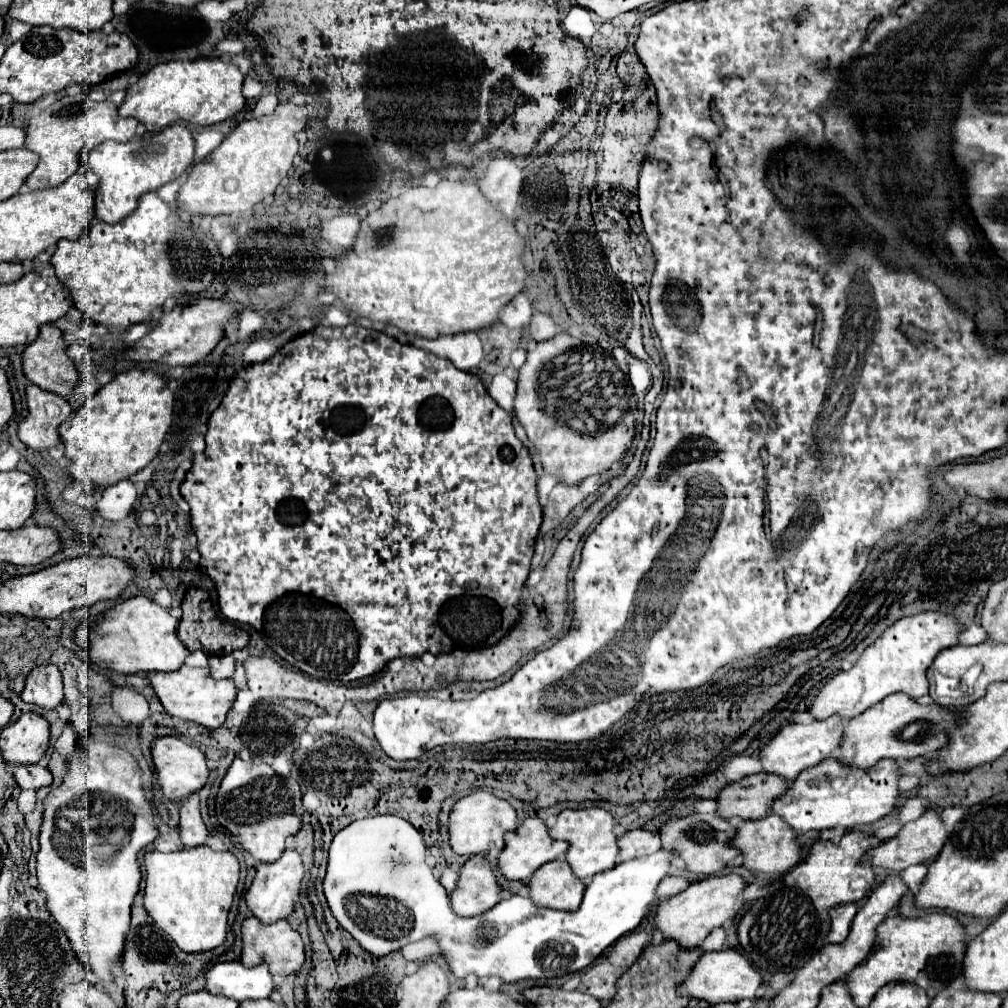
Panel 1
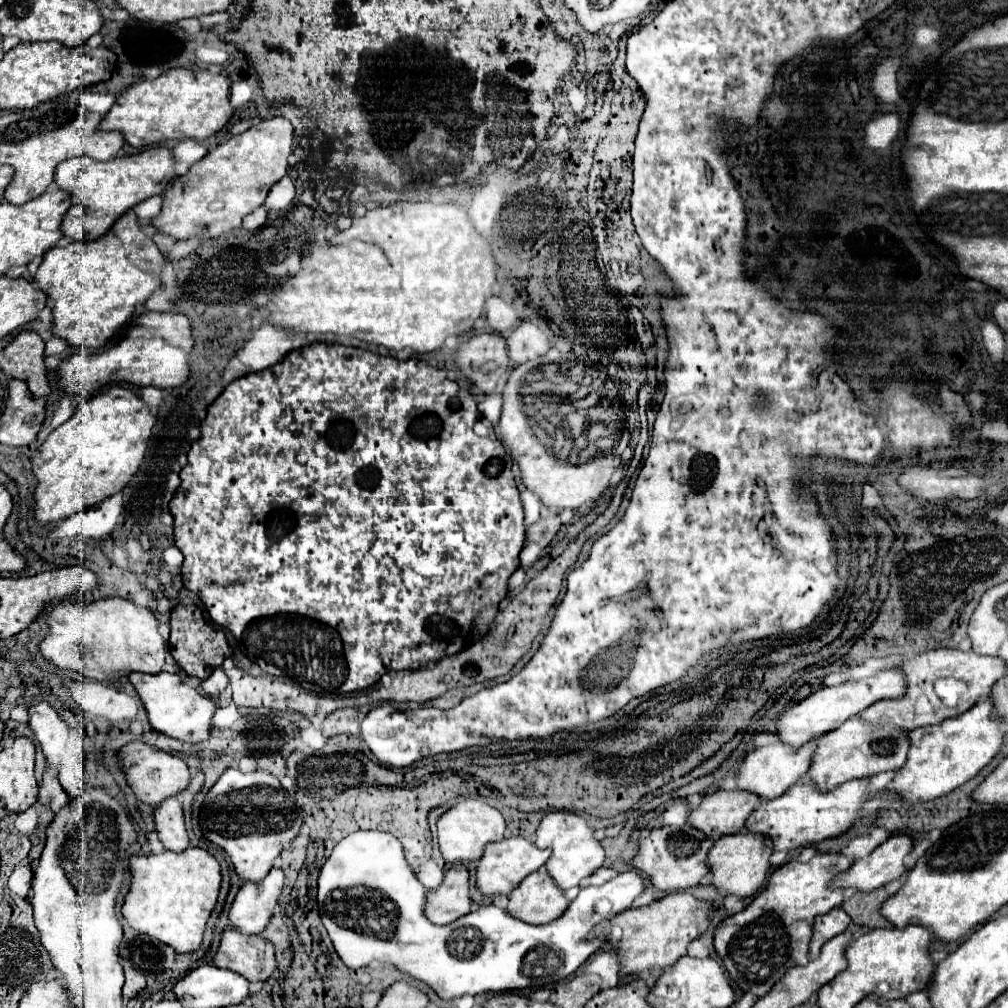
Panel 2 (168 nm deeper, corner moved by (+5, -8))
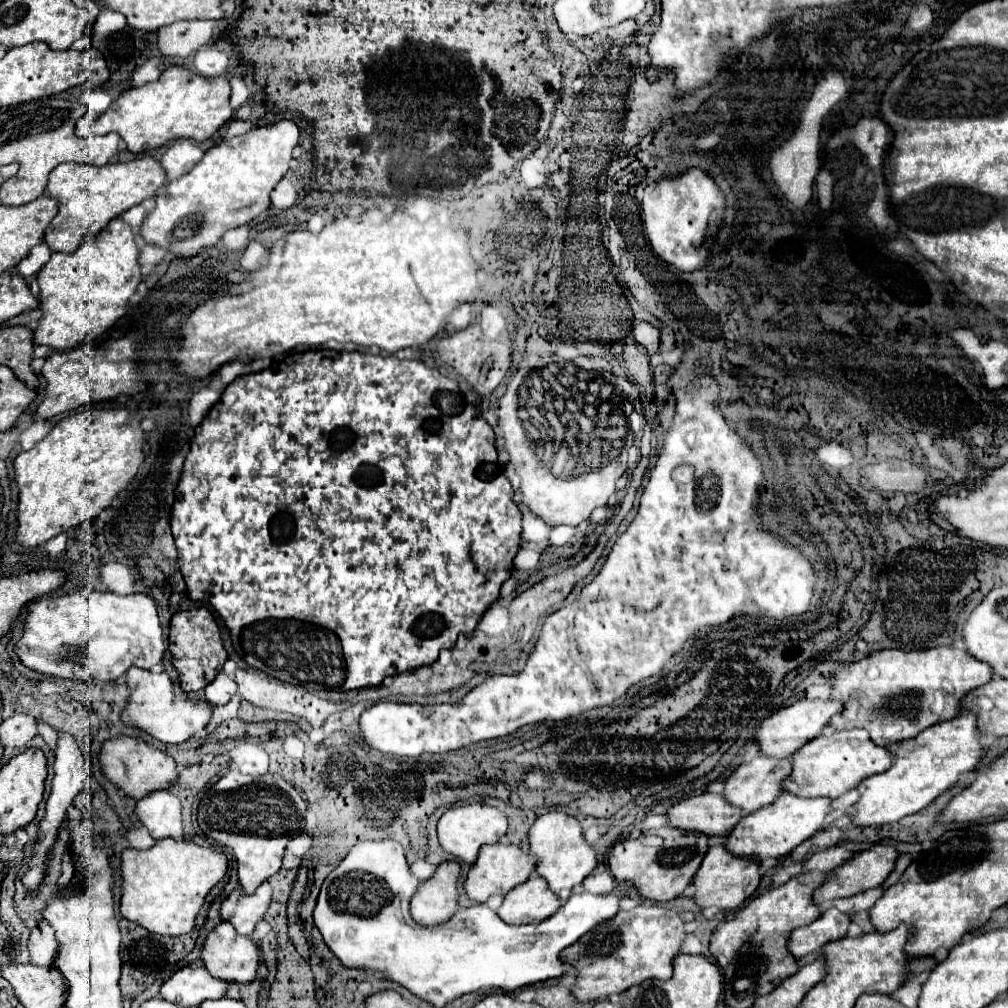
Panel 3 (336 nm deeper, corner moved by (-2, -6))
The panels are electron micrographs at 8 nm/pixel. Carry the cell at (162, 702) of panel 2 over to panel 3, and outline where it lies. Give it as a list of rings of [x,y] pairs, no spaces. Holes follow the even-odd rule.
[[[131,667],[127,671],[127,687],[129,699],[125,709],[121,711],[121,723],[125,723],[127,727],[135,727],[143,733],[149,733],[161,743],[183,743],[195,731],[203,729],[211,719],[213,705],[201,701],[195,703],[189,701],[183,693],[177,693],[177,685],[171,685],[171,679],[165,671],[151,673],[139,667]]]

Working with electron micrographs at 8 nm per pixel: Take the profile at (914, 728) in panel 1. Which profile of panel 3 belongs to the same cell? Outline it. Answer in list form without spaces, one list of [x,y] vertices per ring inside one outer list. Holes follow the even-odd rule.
[[[851,729],[851,731],[835,731],[825,733],[811,743],[803,745],[799,753],[793,755],[793,771],[783,781],[783,791],[795,793],[799,797],[839,797],[845,791],[859,785],[869,775],[883,773],[891,767],[893,755],[885,747],[877,747],[865,729]]]

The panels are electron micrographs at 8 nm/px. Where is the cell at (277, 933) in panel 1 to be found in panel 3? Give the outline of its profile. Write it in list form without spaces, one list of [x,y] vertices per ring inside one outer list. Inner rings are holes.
[[[223,921],[207,935],[201,961],[213,977],[247,983],[257,977],[259,947]]]

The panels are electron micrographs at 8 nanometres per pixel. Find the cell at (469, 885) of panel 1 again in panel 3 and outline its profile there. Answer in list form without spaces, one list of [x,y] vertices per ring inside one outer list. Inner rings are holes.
[[[443,861],[427,881],[421,881],[411,899],[411,917],[419,925],[433,927],[449,921],[447,917],[451,917],[457,907],[457,877],[459,865],[455,861]]]

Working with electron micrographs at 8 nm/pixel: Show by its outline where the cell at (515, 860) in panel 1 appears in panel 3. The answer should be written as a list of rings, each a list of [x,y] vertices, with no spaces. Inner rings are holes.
[[[495,843],[495,845],[483,845],[479,849],[477,861],[471,865],[463,889],[465,895],[475,903],[485,903],[491,895],[505,895],[513,887],[525,883],[529,875],[535,871],[535,857],[529,853],[523,853],[517,845],[511,843]]]

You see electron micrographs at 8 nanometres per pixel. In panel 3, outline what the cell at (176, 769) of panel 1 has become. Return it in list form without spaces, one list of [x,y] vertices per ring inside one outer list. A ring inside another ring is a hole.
[[[119,735],[119,737],[107,739],[99,751],[99,763],[105,779],[117,785],[125,795],[133,799],[143,799],[153,791],[167,789],[179,775],[175,761],[163,751],[159,751],[157,747],[145,743],[141,737]]]

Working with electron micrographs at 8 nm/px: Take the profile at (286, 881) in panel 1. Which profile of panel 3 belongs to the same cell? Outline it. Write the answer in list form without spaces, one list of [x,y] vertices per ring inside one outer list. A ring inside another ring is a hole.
[[[265,881],[253,895],[243,891],[231,893],[223,899],[219,915],[223,921],[229,921],[239,935],[251,935],[257,921],[263,919],[271,903],[271,885]]]

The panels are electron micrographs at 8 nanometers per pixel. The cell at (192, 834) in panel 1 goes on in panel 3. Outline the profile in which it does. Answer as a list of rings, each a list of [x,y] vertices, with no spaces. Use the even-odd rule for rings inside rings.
[[[149,793],[135,805],[135,815],[149,829],[153,839],[173,837],[175,841],[183,841],[183,821],[181,821],[181,801],[169,793]]]

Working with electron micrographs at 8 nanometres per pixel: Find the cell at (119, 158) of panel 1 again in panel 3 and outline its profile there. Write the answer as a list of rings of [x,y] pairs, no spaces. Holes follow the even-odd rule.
[[[151,155],[105,167],[79,163],[57,165],[47,181],[47,193],[57,201],[57,215],[45,231],[45,245],[49,245],[51,251],[73,251],[85,237],[99,233],[111,219],[119,217],[133,205],[155,197],[157,189],[165,185],[163,173],[163,167]]]

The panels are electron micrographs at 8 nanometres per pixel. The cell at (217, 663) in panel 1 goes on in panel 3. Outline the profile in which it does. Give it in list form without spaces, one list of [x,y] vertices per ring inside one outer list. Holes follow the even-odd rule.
[[[221,671],[221,673],[205,687],[205,697],[207,697],[207,701],[211,701],[213,705],[225,705],[225,703],[229,703],[229,699],[233,697],[235,691],[237,691],[237,683]]]

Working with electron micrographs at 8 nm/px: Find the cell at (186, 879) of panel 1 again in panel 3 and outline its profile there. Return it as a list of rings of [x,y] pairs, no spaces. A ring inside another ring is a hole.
[[[157,841],[145,851],[121,853],[121,905],[119,913],[159,935],[183,935],[195,925],[195,917],[211,891],[227,871],[223,853],[199,847],[191,841]]]

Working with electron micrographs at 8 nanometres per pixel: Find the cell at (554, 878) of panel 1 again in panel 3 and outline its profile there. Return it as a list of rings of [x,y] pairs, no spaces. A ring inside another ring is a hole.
[[[531,875],[527,883],[517,885],[503,897],[503,905],[497,915],[511,925],[541,923],[561,907],[559,897],[547,887],[547,881],[539,875]]]

